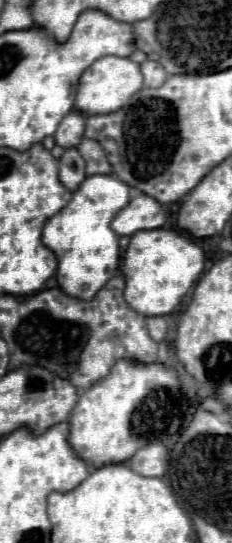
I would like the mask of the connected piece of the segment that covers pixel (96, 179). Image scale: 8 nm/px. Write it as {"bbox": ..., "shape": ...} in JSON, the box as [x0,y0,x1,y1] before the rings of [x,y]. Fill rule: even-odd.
{"bbox":[43,174,131,300],"shape":[[[113,174],[87,176],[73,192],[71,202],[47,220],[43,228],[43,242],[59,260],[57,282],[69,296],[91,300],[119,268],[119,236],[111,230],[113,216],[131,200],[129,186]]]}

